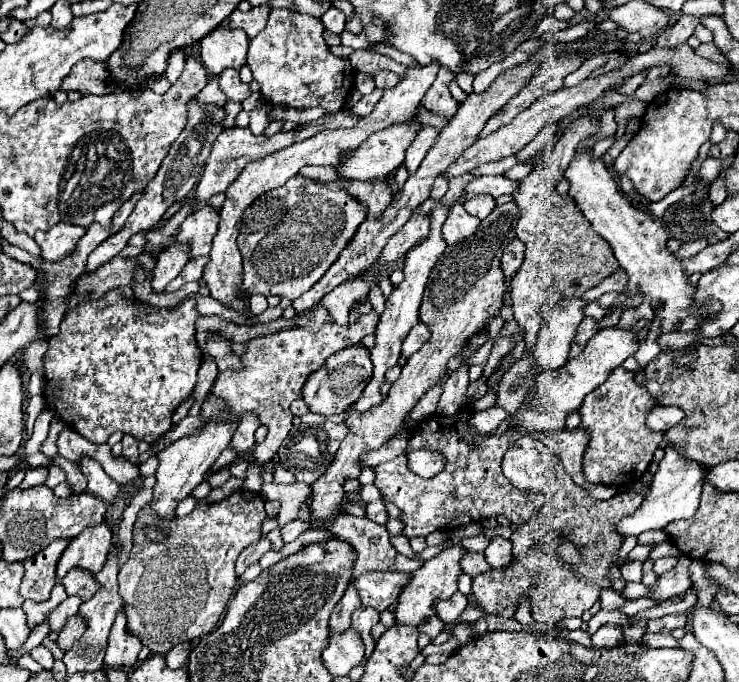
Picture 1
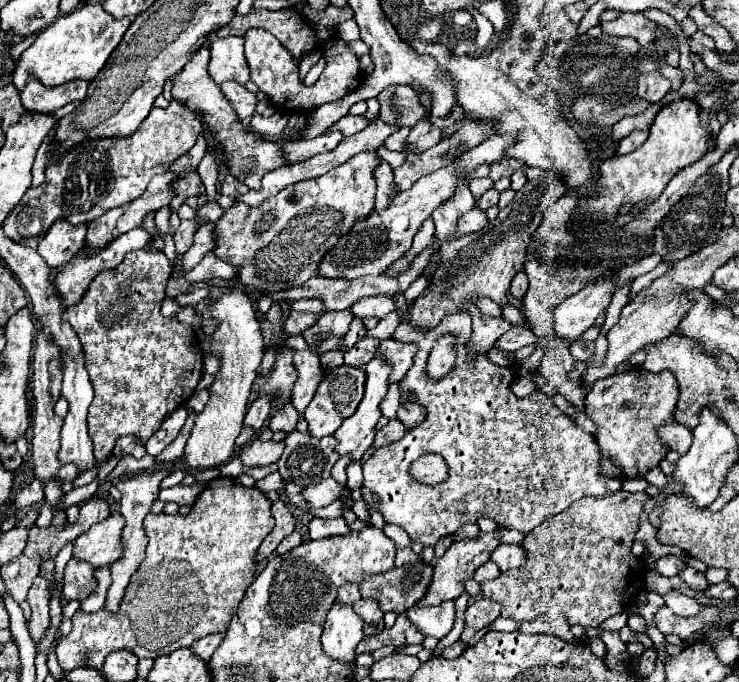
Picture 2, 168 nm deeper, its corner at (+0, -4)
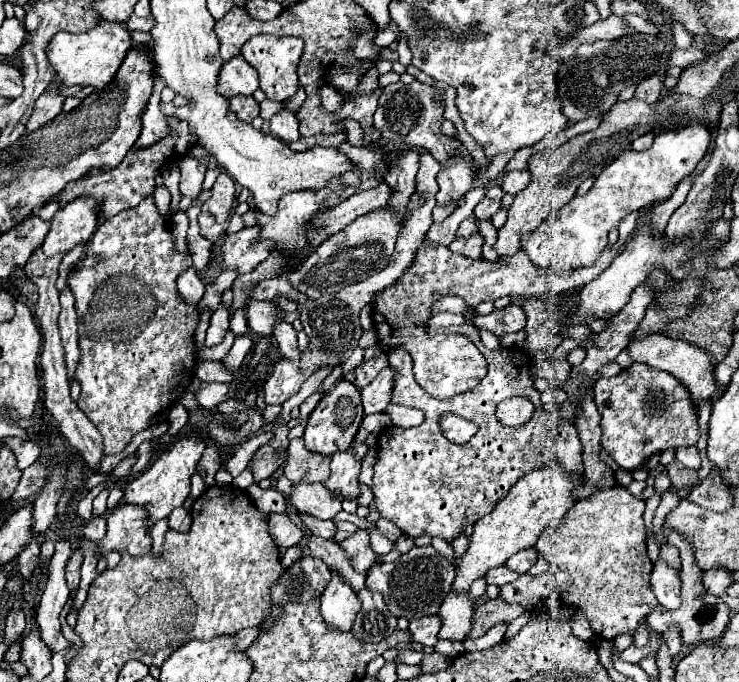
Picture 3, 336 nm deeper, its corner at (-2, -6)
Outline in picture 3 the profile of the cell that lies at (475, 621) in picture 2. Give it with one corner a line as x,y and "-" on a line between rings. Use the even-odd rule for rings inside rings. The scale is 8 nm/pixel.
502,598
488,600
486,604
476,606
474,626
472,626
470,638
480,638
480,636
484,636
492,626
502,624
502,622
508,624
508,622
512,622
514,618
522,616
524,612
526,612
526,610
522,610
522,606
508,604
508,602
504,602

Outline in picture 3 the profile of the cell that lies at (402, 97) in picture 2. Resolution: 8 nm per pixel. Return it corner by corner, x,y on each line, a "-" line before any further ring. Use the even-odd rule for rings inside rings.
398,82
398,84
390,84
384,88
382,96
380,96
380,104
378,110
374,114
374,126
378,130
382,130
382,136
390,142
402,142
408,146
418,146
418,148
426,148
430,150
430,154
440,162
446,164
450,158
456,156
460,142
452,140
444,134
440,134
440,126
444,122
442,118
444,106
442,106
442,92
424,86
420,82
414,82
410,86

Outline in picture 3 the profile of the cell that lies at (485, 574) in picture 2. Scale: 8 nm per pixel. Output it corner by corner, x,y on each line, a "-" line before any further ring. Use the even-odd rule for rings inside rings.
498,566
498,568
488,570
486,582
488,582
488,584
496,584
496,586
504,586
504,584
508,584
508,582
514,582
518,576
520,576
520,574
512,572
508,566

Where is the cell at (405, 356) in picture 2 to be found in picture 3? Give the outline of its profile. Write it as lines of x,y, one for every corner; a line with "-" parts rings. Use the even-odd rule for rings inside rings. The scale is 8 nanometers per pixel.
388,366
366,388
360,390
366,414
376,414
376,412
384,412
386,410
386,406
390,404
390,398
392,398
390,396
392,378
394,378
394,370

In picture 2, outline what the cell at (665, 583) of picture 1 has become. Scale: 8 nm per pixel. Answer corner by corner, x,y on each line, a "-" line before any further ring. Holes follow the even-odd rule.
686,566
686,568
684,568
684,572
680,572
680,578
682,578
682,580
684,580
692,590
696,590
696,592
706,590
706,586
708,586
708,582
706,582
704,574
702,574
702,572
698,572
698,570
694,570
692,566

